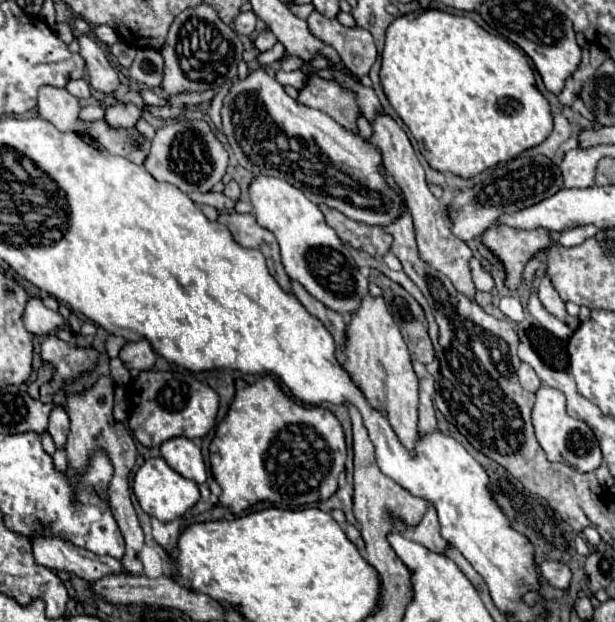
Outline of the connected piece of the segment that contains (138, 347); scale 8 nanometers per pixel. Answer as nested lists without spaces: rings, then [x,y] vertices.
[[[139,340],[139,342],[127,342],[121,352],[119,358],[123,360],[125,368],[137,368],[137,370],[151,370],[155,366],[155,352],[151,350],[151,344],[147,340]]]

